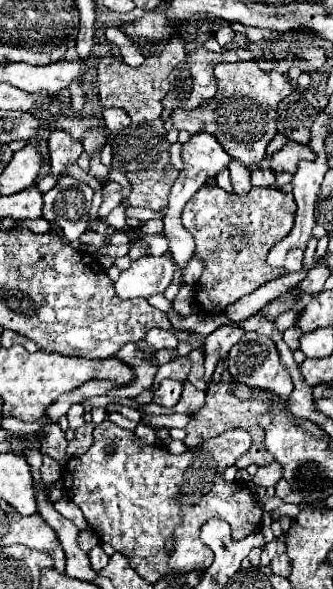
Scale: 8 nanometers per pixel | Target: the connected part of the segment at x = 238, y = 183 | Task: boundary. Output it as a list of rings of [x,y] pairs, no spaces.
[[[232,161],[232,167],[230,167],[228,171],[230,171],[230,179],[232,179],[234,193],[236,193],[236,195],[246,195],[246,193],[252,189],[248,167],[244,167],[242,163]]]

